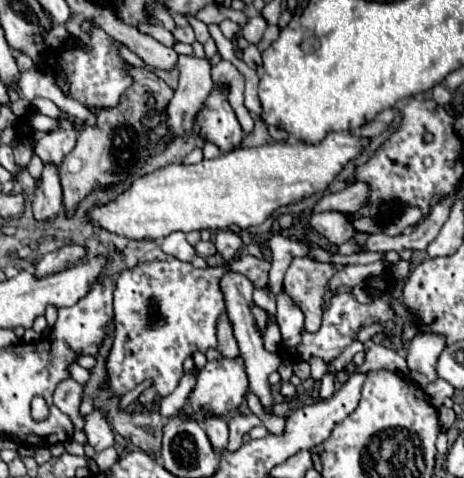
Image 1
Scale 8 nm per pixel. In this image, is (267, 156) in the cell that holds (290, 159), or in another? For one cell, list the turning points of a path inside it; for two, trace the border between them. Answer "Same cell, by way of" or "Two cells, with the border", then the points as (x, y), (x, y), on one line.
Same cell, by way of (277, 158)

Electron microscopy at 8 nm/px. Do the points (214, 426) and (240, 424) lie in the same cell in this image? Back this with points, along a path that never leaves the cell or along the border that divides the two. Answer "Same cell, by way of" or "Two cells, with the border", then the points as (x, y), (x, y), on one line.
Two cells, with the border (227, 450), (228, 438), (230, 437), (228, 421)

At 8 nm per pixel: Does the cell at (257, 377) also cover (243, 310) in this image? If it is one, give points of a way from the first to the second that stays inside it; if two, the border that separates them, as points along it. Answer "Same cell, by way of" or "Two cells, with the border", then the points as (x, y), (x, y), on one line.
Same cell, by way of (247, 342)

